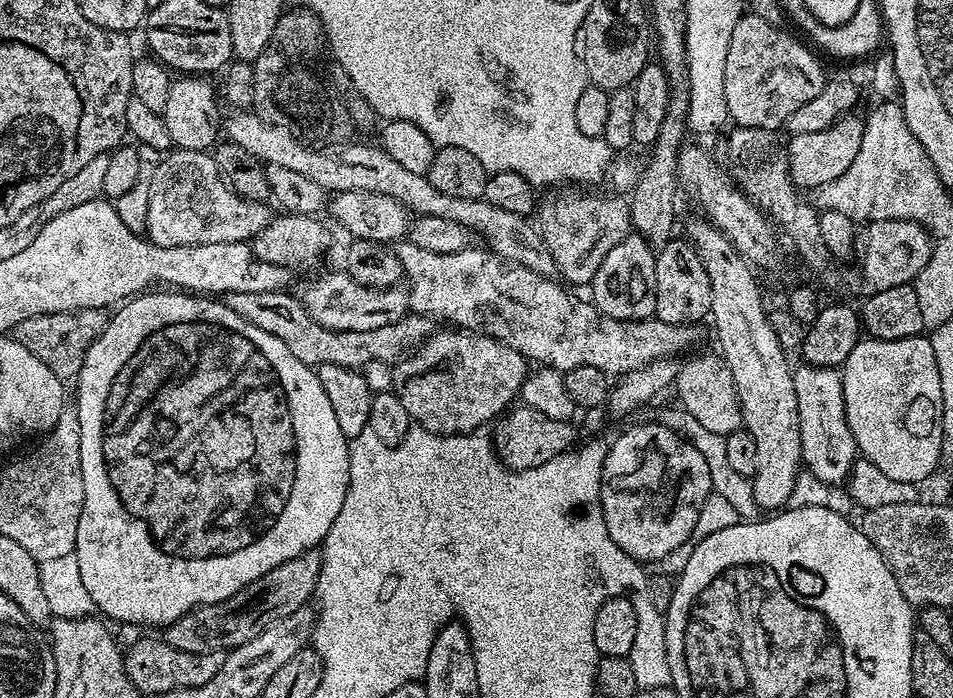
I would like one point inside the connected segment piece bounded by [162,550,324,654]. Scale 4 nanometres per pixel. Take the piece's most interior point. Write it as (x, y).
(279, 593)

